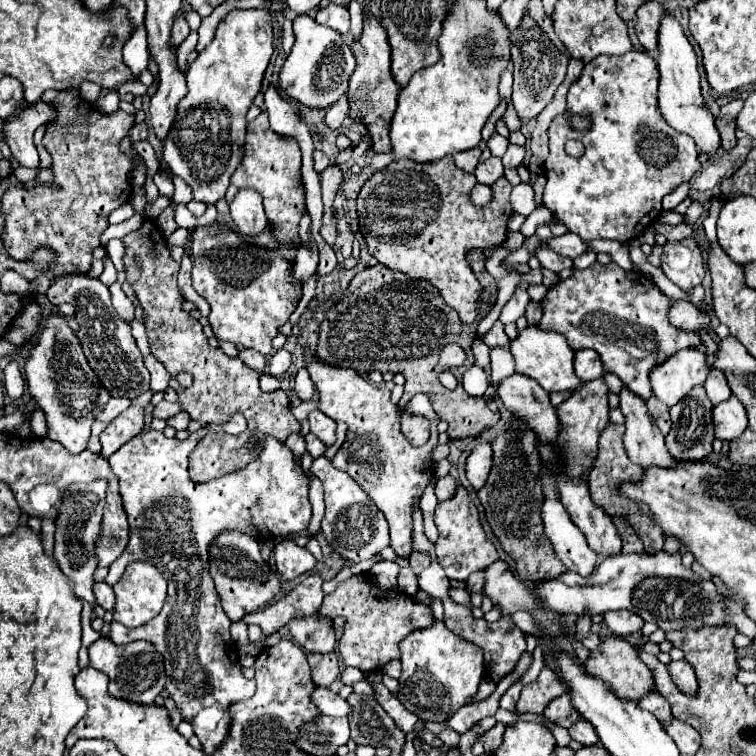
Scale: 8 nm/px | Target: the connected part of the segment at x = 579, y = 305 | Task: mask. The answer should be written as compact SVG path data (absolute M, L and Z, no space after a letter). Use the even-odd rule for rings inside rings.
M593 263L593 267L589 267L589 269L573 271L573 277L553 285L547 291L541 305L543 305L543 317L539 321L541 329L551 329L551 331L557 331L557 333L565 335L567 343L573 351L579 351L579 349L585 349L585 347L595 349L601 355L605 371L615 373L635 395L639 395L645 401L653 395L651 381L649 381L649 373L651 373L653 367L665 363L677 351L695 349L695 347L703 345L699 333L675 329L675 325L669 323L671 299L651 281L651 277L647 277L639 271L629 271L627 273L625 269L617 267L615 263L609 263L607 267L599 265L599 263ZM613 345L615 345L615 351L619 349L619 357L617 357L617 353L607 355Z

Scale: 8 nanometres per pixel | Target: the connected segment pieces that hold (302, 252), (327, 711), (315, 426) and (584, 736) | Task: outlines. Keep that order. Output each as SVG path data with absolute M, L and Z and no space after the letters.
M311 239L311 249L305 243L297 249L295 265L293 265L293 277L299 279L301 285L305 285L307 279L315 275L315 271L317 271L317 245Z
M317 687L313 697L315 705L319 705L319 711L323 715L331 715L331 717L347 717L351 713L351 705L341 699L337 693L329 691L327 687Z
M315 409L315 411L309 413L309 425L311 425L311 433L317 435L327 447L335 443L335 427L337 427L337 423L331 417L327 417L325 413Z
M579 719L577 723L573 723L569 729L569 735L573 741L579 741L581 745L595 745L597 743L595 727L585 719Z

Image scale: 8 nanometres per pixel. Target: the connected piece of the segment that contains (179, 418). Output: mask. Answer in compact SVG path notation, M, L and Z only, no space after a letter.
M182 411L181 413L178 413L173 417L169 417L167 419L167 424L175 428L177 431L182 431L182 430L188 429L188 425L190 421L191 421L191 418L189 414L185 411Z

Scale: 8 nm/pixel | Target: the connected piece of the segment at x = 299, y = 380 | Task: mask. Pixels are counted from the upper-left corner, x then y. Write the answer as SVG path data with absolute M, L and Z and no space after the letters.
M301 368L295 376L294 390L302 401L310 400L315 392L314 383L306 368Z

